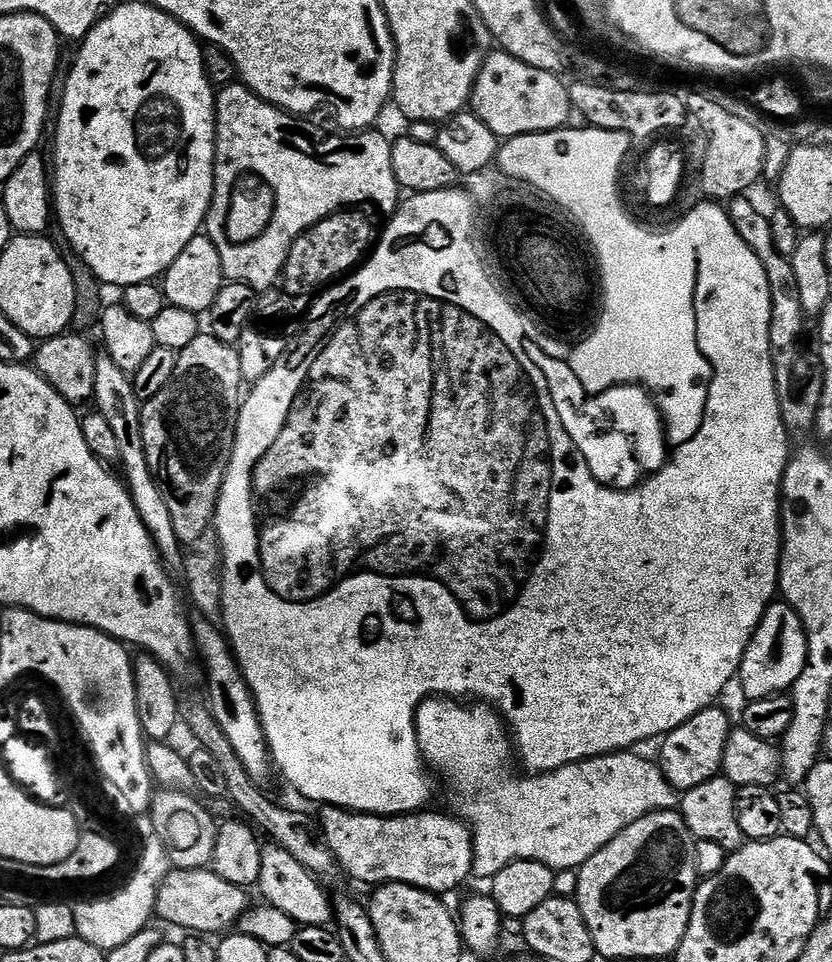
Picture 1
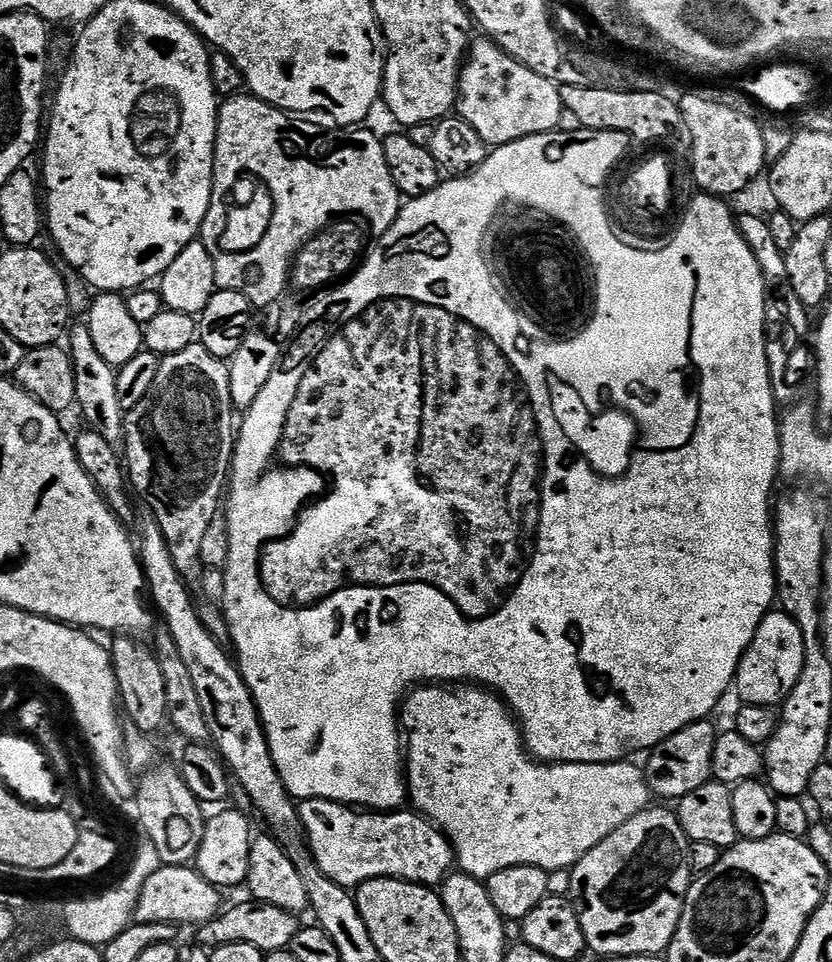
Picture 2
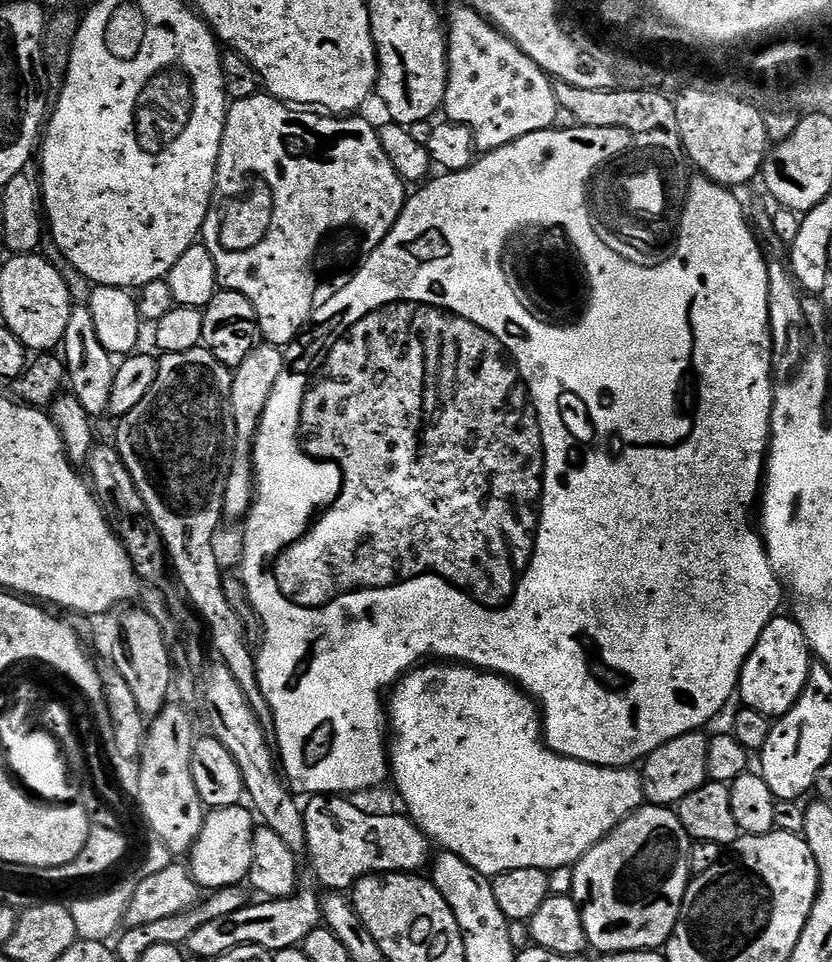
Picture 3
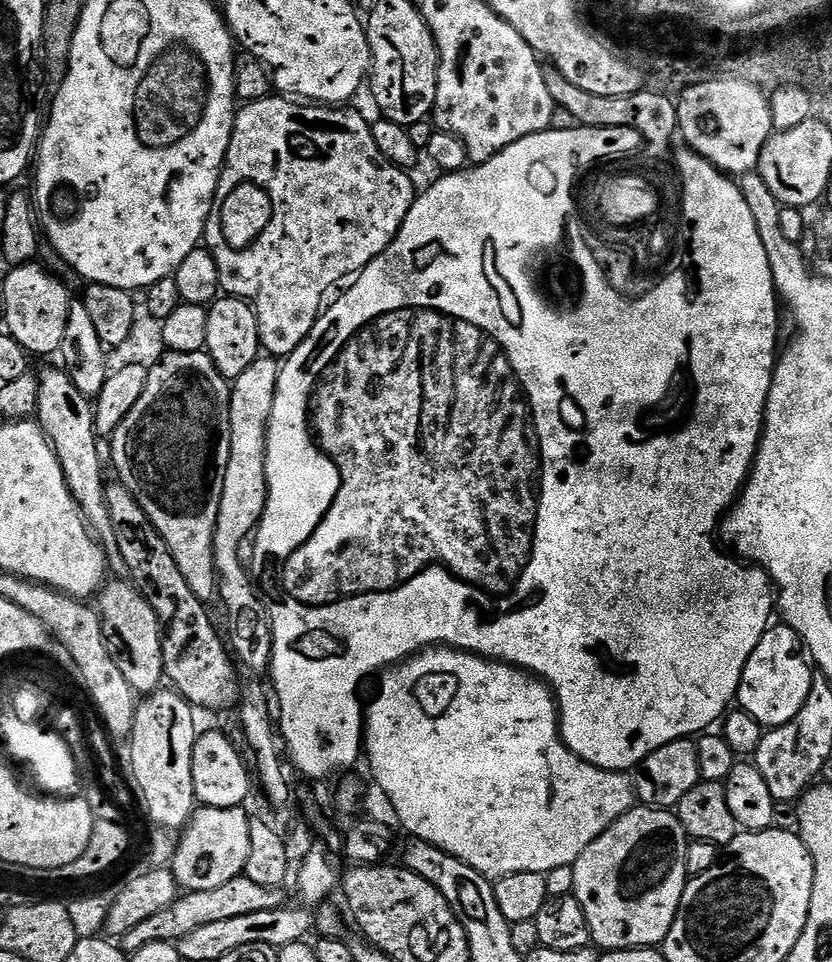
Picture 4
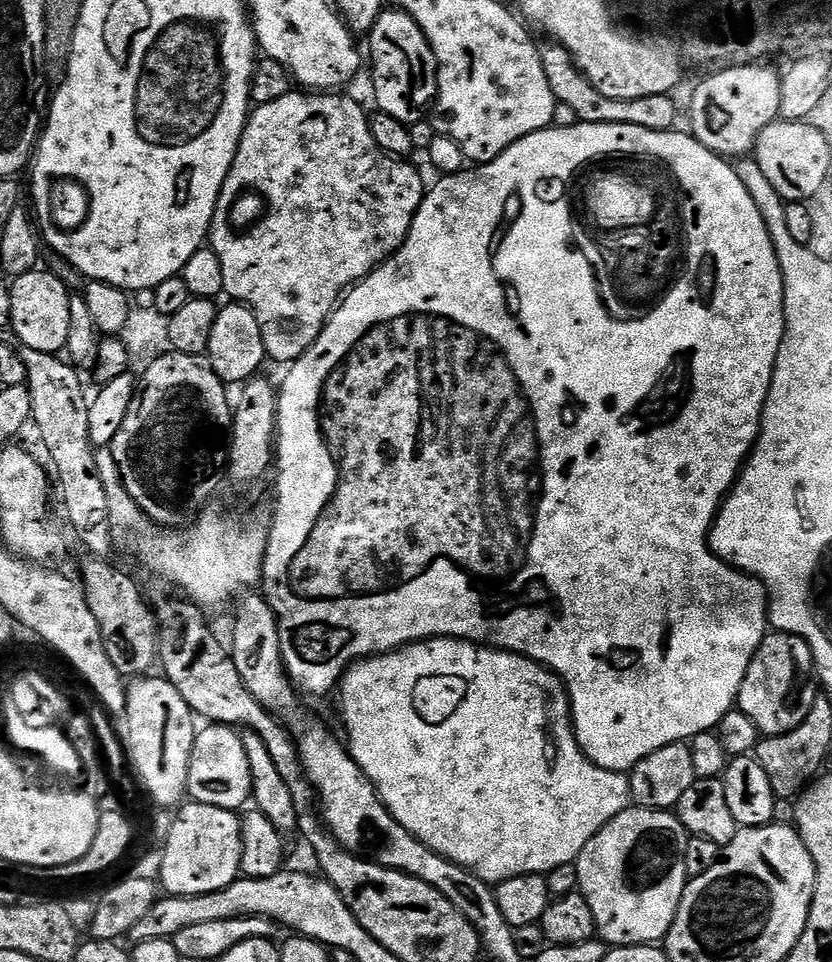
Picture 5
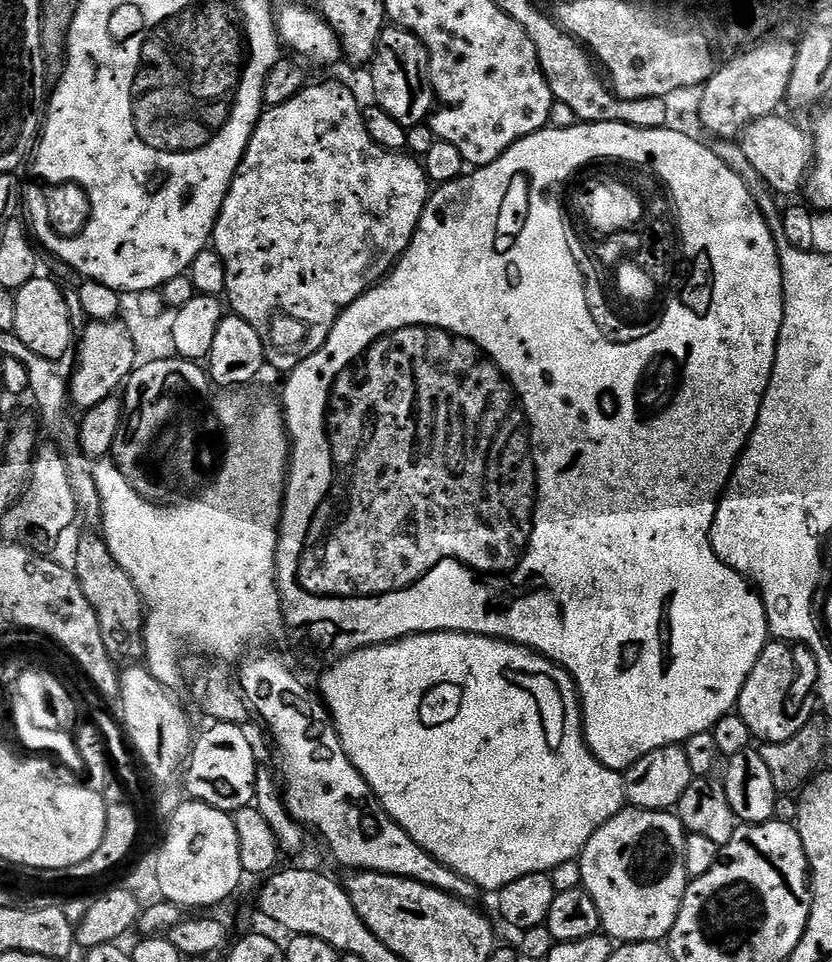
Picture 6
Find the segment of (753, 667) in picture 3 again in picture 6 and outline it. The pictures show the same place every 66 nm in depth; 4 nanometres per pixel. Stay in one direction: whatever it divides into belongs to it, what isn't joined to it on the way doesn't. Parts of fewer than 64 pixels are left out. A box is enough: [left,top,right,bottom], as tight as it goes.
[738,642,806,744]

